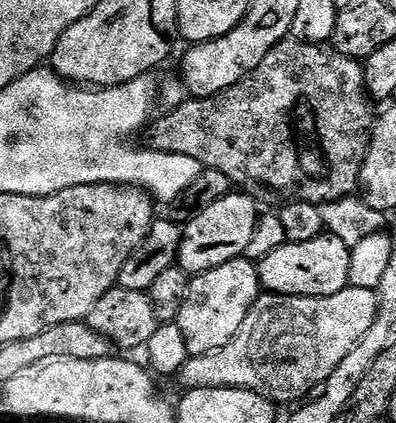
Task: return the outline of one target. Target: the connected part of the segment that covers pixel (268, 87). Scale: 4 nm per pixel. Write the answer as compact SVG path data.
M289 37L270 49L262 65L238 85L210 97L185 100L161 119L151 120L146 131L151 150L194 157L201 168L226 173L233 185L253 197L273 195L279 201L297 199L323 205L357 194L374 126L361 60L346 57L330 45L300 43Z

